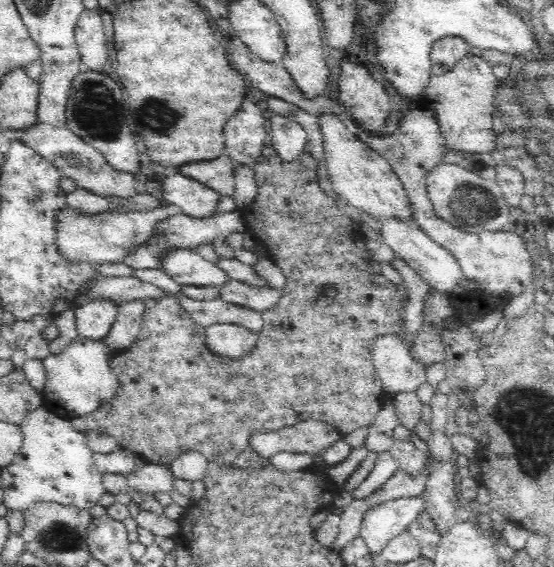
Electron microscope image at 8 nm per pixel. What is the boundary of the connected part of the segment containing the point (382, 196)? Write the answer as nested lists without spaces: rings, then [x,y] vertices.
[[[320,116],[319,125],[324,140],[324,158],[327,161],[329,181],[333,191],[339,196],[340,204],[361,208],[363,212],[371,214],[379,222],[397,218],[397,221],[405,224],[415,224],[409,195],[391,164],[351,134],[341,120]]]

